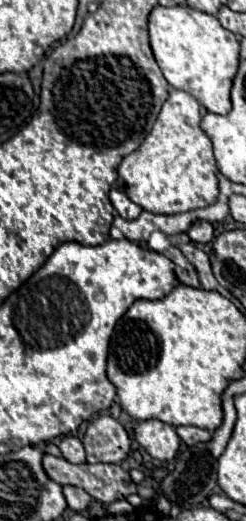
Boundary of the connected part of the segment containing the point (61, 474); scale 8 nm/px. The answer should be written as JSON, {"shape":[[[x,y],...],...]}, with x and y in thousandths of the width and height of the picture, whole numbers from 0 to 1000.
{"shape":[[[183,871],[175,875],[175,898],[183,898],[183,910],[215,925],[232,925],[240,933],[289,929],[289,933],[337,937],[378,960],[419,964],[419,967],[443,967],[443,964],[467,964],[467,960],[508,960],[516,952],[557,948],[549,925],[533,921],[524,906],[508,906],[484,891],[354,891],[354,887],[346,891],[289,891],[264,879]]]}

